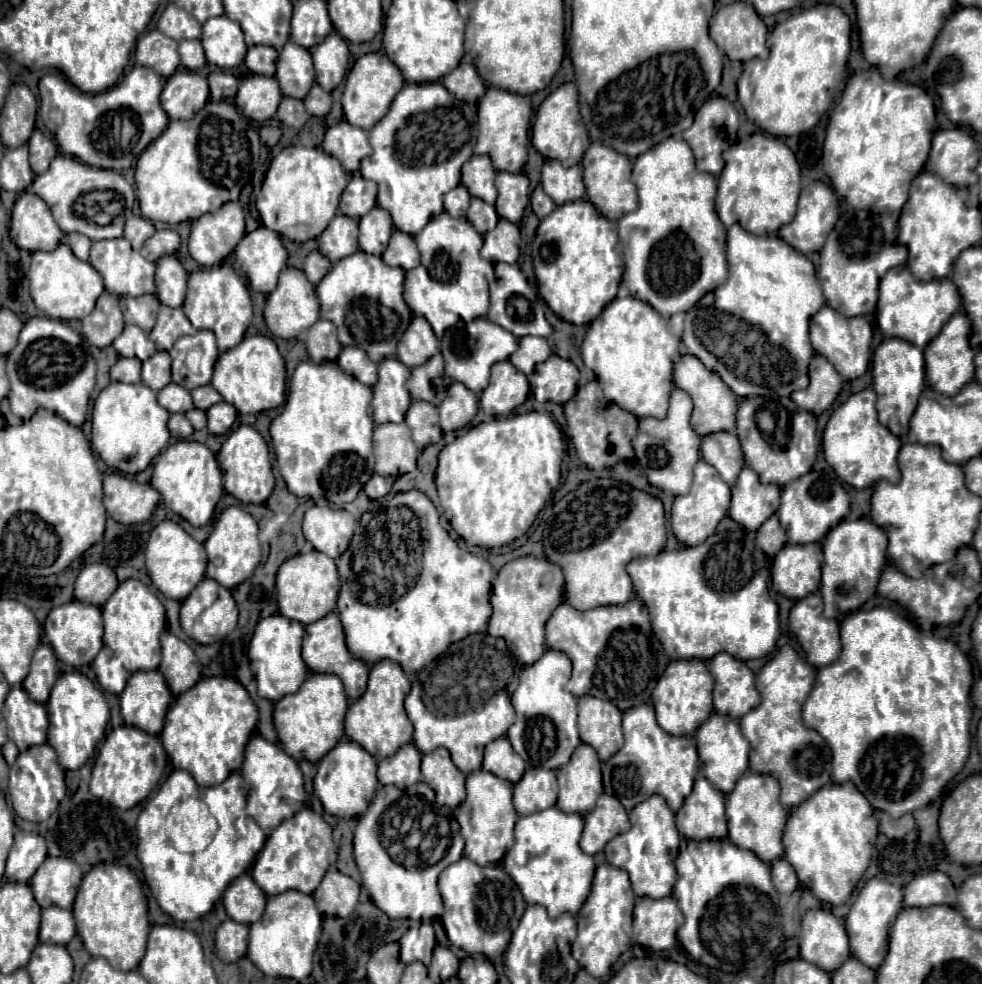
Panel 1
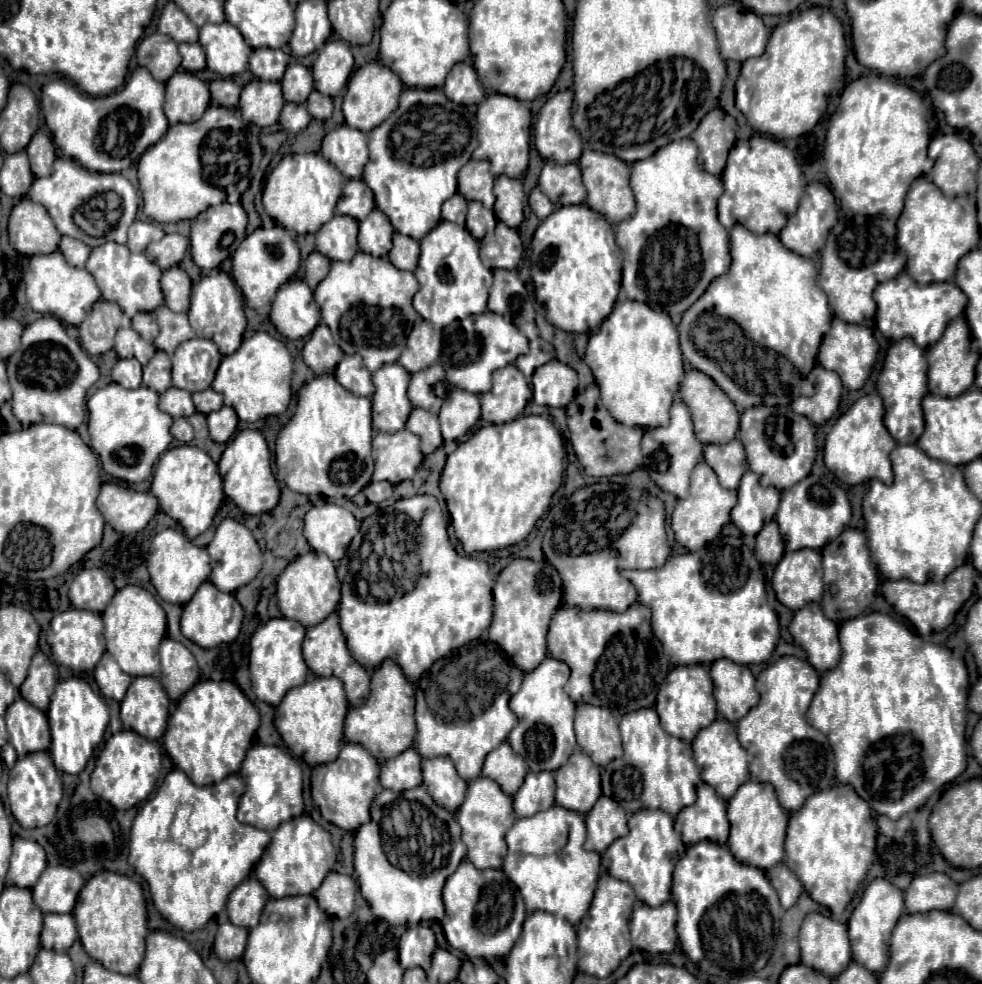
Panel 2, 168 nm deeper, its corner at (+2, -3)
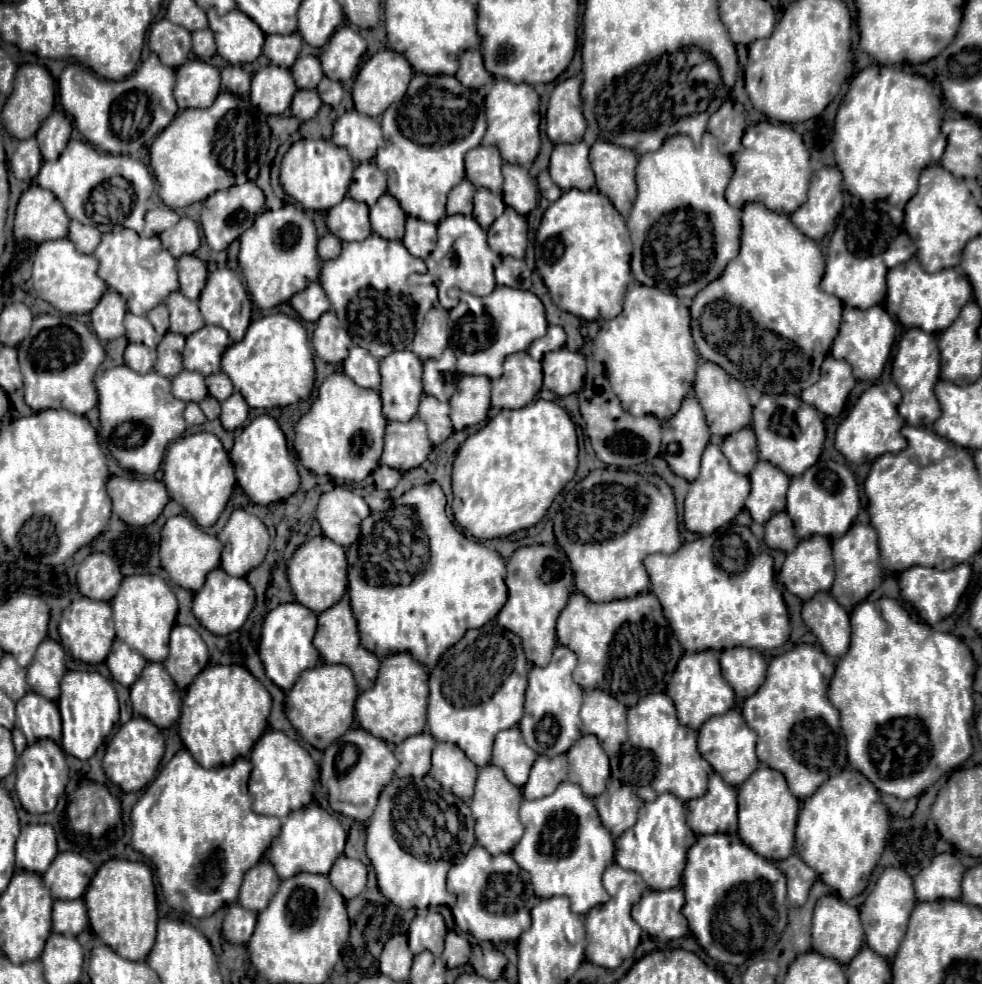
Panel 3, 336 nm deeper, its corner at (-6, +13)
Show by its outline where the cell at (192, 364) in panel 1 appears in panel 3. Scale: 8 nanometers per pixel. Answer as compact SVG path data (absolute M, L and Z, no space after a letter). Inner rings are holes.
M204 326L186 338L184 348L184 368L210 376L220 372L222 352L228 348L230 338L220 326Z

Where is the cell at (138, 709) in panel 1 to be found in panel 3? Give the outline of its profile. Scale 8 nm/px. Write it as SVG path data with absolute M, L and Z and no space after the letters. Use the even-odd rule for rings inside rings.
M148 662L138 680L130 686L132 710L158 728L170 728L180 716L180 690L160 662Z

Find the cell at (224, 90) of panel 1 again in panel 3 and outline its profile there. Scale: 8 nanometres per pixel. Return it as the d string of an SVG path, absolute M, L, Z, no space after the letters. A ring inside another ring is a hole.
M226 66L222 70L222 90L228 90L238 96L248 96L252 76L246 74L240 66Z

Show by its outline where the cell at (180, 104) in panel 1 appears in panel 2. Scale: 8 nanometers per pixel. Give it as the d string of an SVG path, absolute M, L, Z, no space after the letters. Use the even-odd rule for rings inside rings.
M178 70L166 82L164 114L170 124L196 122L210 104L208 84L190 72Z

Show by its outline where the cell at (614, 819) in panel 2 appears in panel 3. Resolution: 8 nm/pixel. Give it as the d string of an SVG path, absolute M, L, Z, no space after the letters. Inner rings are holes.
M622 784L596 796L594 804L602 824L612 832L614 838L618 838L624 830L634 826L642 800L634 794L628 784Z

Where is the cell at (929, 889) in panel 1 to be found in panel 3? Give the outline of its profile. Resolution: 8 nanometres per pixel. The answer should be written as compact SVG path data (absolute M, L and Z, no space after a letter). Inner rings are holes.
M938 854L934 860L920 870L914 878L918 900L938 900L938 898L960 898L960 880L964 866L954 854Z

